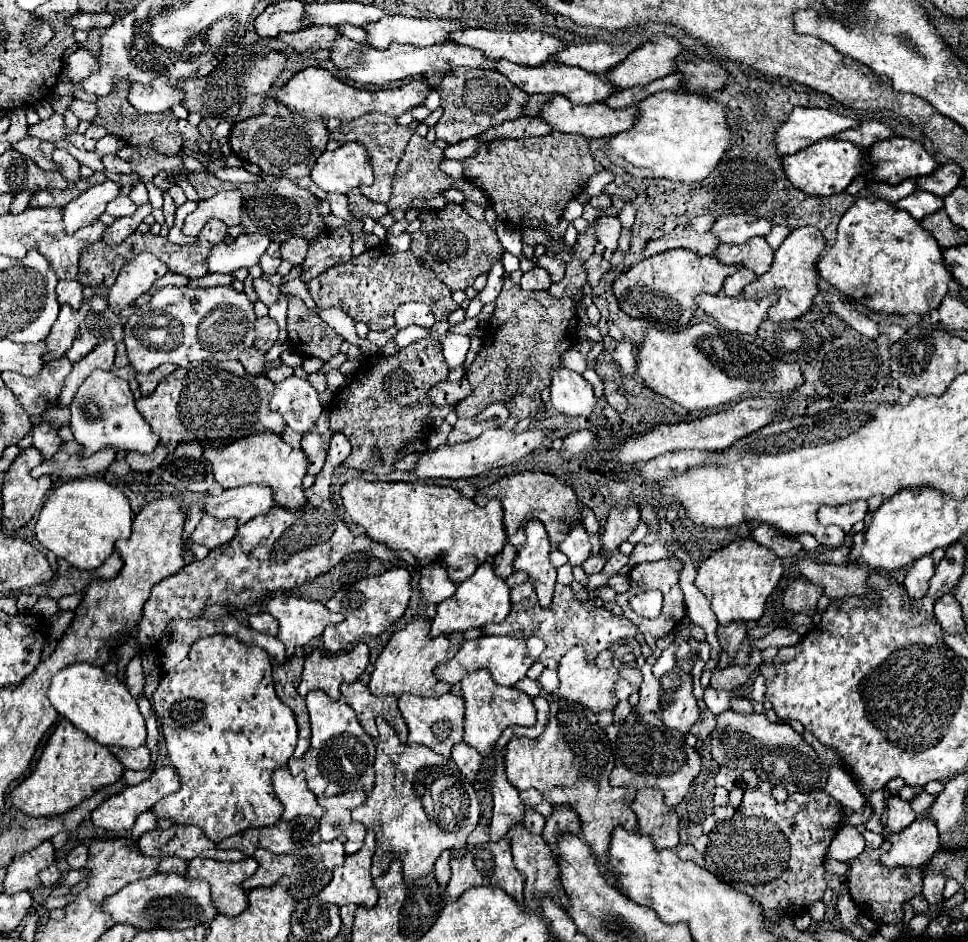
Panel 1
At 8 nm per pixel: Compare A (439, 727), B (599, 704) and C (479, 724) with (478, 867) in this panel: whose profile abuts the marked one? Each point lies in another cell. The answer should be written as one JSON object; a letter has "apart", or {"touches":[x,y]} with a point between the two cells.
{"A":"apart","B":"apart","C":"apart"}

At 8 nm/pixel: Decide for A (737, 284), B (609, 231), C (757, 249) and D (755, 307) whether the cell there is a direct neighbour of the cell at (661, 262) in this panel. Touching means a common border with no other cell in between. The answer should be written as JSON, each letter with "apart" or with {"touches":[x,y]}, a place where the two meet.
{"A":{"touches":[726,278]},"B":"apart","C":{"touches":[722,262]},"D":{"touches":[703,293]}}

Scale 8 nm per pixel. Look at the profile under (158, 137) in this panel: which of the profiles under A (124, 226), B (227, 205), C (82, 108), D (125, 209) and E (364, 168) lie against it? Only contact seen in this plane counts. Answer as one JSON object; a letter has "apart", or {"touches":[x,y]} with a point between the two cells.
{"A":"apart","B":"apart","C":{"touches":[96,112]},"D":"apart","E":"apart"}

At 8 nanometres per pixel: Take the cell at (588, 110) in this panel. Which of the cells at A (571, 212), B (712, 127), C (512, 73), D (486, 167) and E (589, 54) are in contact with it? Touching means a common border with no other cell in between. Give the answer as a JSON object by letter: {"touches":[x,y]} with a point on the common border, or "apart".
{"A":"apart","B":{"touches":[629,127]},"C":{"touches":[575,103]},"D":{"touches":[571,133]},"E":"apart"}

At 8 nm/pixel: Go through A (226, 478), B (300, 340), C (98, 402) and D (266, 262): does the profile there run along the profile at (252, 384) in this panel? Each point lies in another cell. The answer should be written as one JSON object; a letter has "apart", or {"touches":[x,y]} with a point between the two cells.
{"A":{"touches":[244,437]},"B":"apart","C":{"touches":[151,430]},"D":"apart"}

